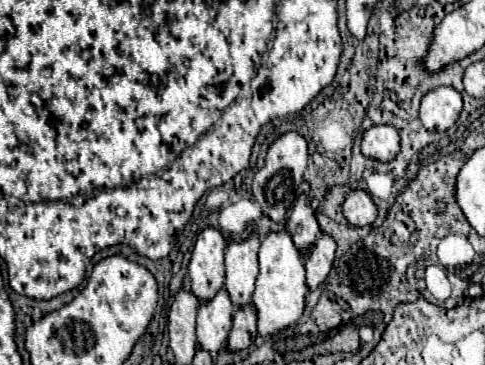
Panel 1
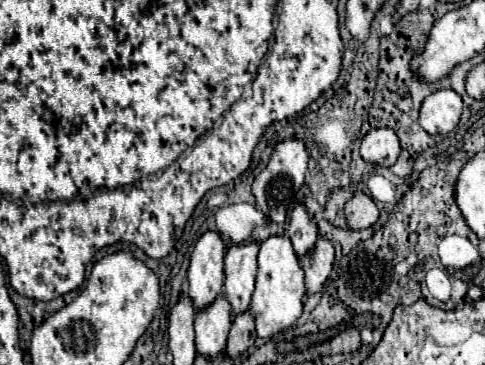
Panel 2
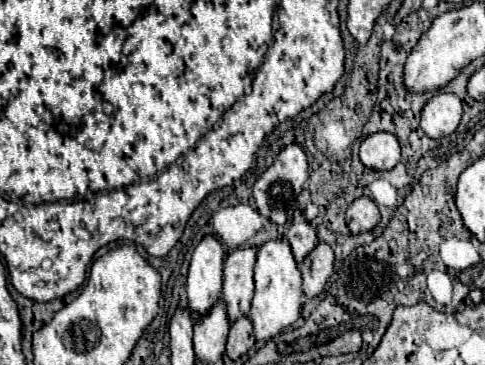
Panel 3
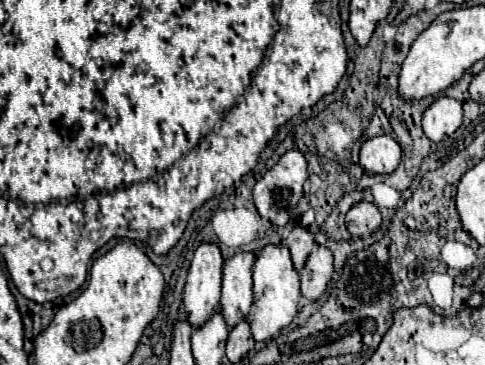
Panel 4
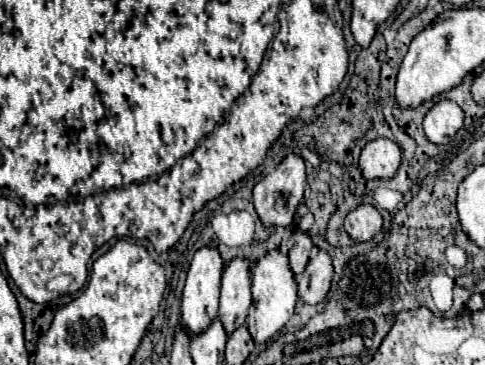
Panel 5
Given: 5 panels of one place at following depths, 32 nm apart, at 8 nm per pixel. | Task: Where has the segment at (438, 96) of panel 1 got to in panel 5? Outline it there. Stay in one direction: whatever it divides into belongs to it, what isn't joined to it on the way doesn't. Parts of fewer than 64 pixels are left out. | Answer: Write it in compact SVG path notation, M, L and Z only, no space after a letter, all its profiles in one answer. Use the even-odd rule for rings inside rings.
M452 100L436 102L424 116L426 138L434 144L446 144L464 124L462 108Z

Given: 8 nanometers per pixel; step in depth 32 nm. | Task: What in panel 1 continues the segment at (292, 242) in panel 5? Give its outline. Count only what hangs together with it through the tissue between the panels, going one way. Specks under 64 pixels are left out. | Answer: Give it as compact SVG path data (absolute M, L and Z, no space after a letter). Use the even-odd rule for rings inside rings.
M306 194L298 196L298 200L296 200L296 204L288 216L286 226L288 226L288 232L292 234L294 244L300 250L306 250L316 240L316 236L320 236L316 210L312 210Z

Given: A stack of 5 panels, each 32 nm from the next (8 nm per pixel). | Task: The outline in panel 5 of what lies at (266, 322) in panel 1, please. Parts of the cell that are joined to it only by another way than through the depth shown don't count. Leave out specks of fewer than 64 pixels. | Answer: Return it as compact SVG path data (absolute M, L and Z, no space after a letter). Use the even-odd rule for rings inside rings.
M268 250L252 268L252 308L248 312L248 330L256 342L268 342L294 316L298 304L298 282L290 268L286 252Z

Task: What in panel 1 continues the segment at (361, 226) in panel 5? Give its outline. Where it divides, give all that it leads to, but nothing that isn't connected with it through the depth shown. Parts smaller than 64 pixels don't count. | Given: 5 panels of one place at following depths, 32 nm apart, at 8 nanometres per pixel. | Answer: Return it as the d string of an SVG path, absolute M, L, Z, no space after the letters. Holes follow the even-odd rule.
M350 190L342 202L342 212L350 226L366 226L376 218L376 206L370 194L364 190Z

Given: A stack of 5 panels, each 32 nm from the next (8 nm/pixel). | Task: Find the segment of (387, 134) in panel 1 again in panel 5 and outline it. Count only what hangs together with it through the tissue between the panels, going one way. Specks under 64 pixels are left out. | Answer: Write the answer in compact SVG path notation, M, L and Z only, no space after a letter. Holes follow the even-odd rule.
M388 138L370 140L360 154L360 170L364 178L392 178L400 166L402 154L396 142Z

